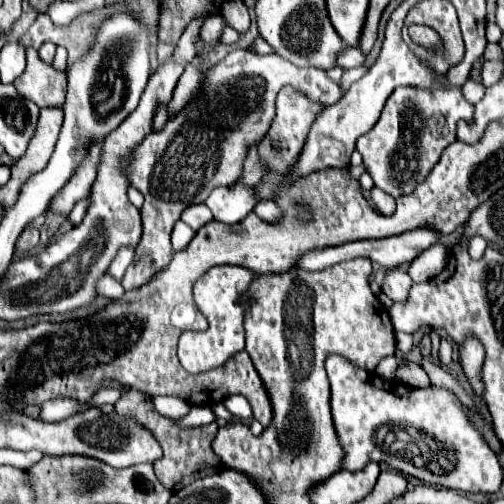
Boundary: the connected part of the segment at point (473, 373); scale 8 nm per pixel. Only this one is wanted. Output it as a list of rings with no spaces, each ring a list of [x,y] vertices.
[[[474,337],[466,339],[466,343],[462,345],[460,349],[460,365],[468,377],[468,381],[472,383],[474,391],[478,397],[482,397],[482,381],[478,377],[480,369],[482,369],[482,363],[484,363],[484,349],[482,349],[482,343]]]

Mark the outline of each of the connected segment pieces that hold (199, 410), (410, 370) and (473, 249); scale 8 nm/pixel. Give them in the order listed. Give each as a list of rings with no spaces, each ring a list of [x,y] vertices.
[[[192,405],[192,409],[190,409],[188,415],[180,417],[180,419],[174,419],[174,421],[180,427],[198,427],[198,425],[206,425],[206,423],[216,421],[216,415],[206,405]]]
[[[402,365],[396,373],[396,381],[406,383],[410,387],[430,387],[430,379],[426,375],[426,371],[420,365]]]
[[[475,235],[470,240],[468,251],[472,258],[479,259],[484,254],[486,247],[486,240],[481,236]]]

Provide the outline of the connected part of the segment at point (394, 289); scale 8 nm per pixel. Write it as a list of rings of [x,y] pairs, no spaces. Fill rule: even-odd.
[[[390,269],[384,277],[382,291],[392,299],[392,301],[404,301],[408,295],[408,289],[412,285],[412,279],[404,269]]]

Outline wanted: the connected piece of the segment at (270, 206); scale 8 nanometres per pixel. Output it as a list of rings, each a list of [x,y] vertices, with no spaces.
[[[260,201],[256,207],[254,207],[254,213],[266,221],[266,223],[280,223],[284,219],[284,213],[282,209],[274,203],[274,201]]]

